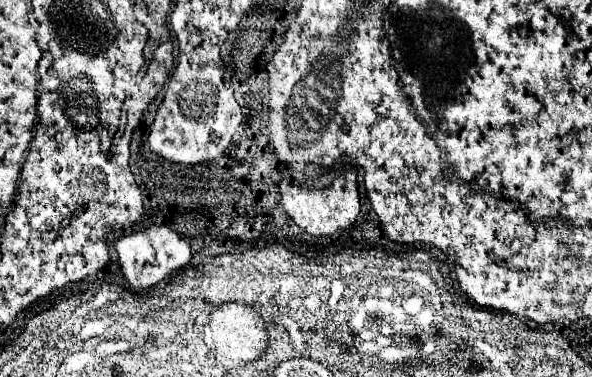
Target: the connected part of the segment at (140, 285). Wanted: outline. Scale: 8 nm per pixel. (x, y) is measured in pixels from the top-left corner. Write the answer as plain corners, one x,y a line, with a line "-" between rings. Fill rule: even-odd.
149,227
137,233
131,233
127,237
121,237
115,243
115,249
119,253
119,263
125,279
133,289
147,289
151,285
157,285
161,279
171,275
173,271
185,267
191,259
189,241
169,227

